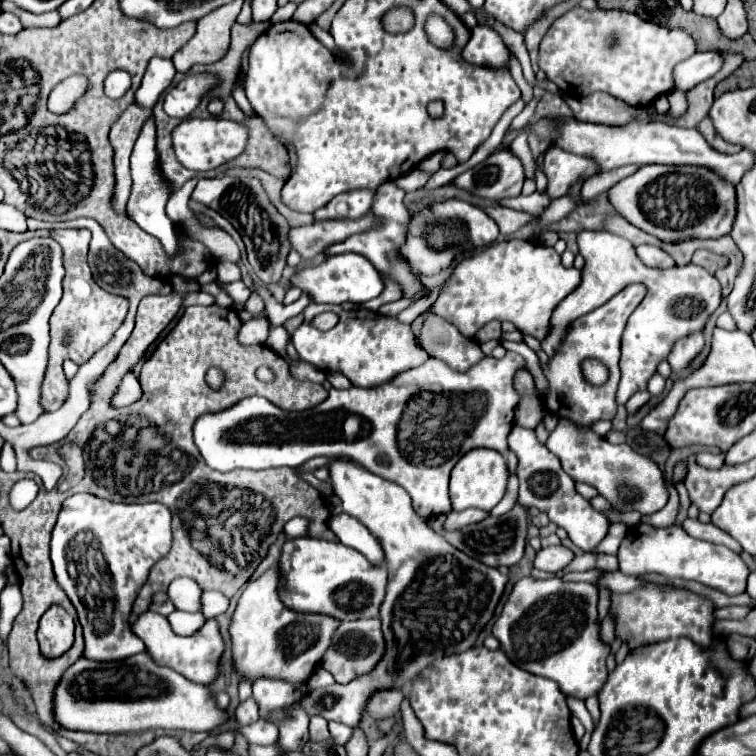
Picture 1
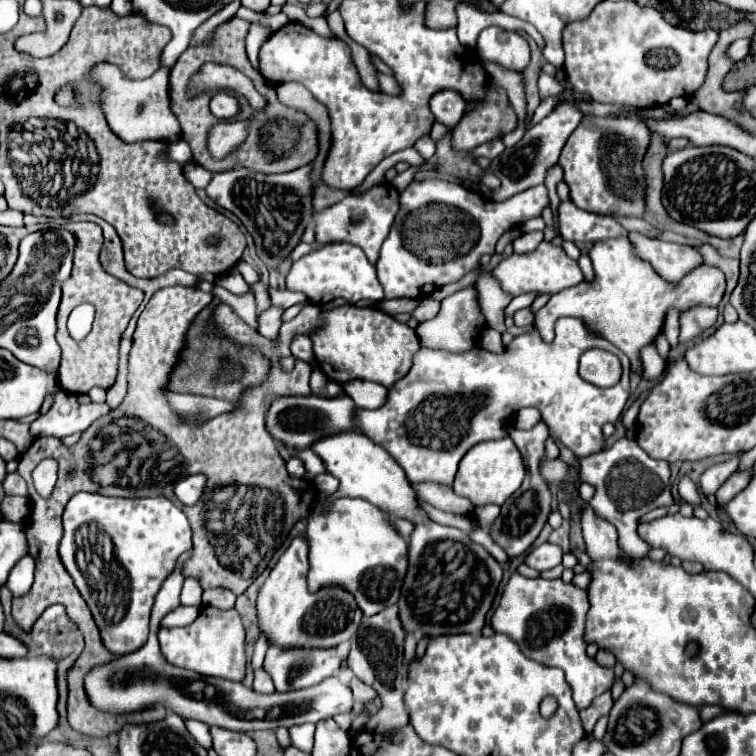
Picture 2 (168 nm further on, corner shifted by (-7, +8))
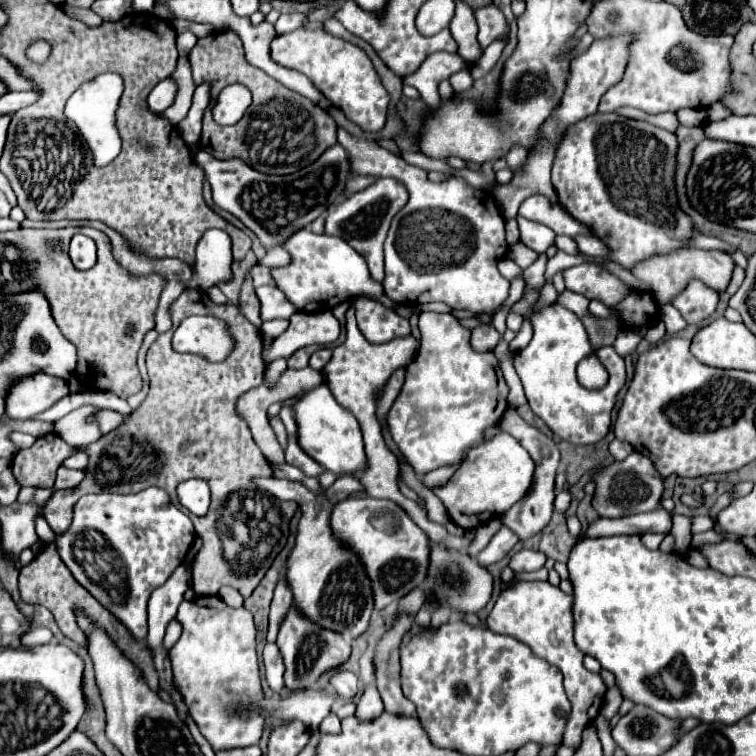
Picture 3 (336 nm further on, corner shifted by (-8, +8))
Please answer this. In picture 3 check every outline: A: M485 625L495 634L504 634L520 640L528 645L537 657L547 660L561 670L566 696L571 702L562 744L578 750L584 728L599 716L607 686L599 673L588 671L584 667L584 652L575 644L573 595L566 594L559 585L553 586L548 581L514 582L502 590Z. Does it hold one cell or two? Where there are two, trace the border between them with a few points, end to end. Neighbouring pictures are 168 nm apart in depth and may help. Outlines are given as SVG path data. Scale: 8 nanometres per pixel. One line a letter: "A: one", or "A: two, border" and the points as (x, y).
A: one

